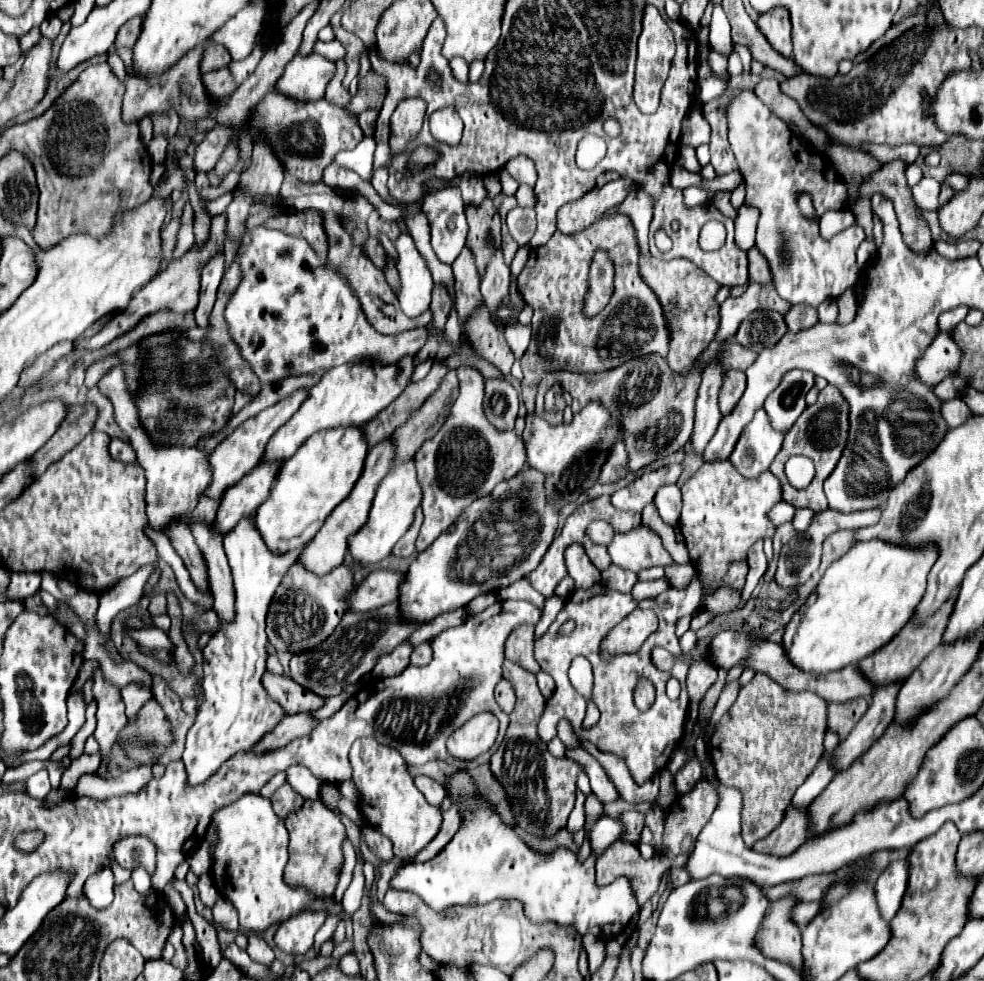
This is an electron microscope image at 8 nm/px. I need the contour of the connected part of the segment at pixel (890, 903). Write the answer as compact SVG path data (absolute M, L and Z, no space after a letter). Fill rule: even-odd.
M896 860L880 874L878 882L874 884L878 912L882 914L886 922L890 922L896 910L900 908L900 900L904 896L906 882L908 882L908 862Z

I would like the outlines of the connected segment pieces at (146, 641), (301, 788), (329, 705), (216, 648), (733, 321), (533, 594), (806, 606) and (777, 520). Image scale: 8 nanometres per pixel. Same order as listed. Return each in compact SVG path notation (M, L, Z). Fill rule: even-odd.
M126 629L125 632L142 647L147 647L149 649L167 649L168 651L175 650L175 646L170 642L168 636L159 629Z
M292 766L290 770L286 770L286 774L288 774L288 784L292 784L294 790L298 790L306 800L320 798L320 782L310 770Z
M338 694L338 696L332 696L332 698L328 698L326 700L326 704L320 708L320 710L316 710L314 714L318 714L318 718L322 720L322 718L328 718L330 714L334 714L336 710L340 710L342 706L344 706L344 702L346 702L346 694Z
M250 518L238 522L236 528L224 536L224 550L226 550L226 556L228 556L228 562L232 568L232 578L234 578L236 612L234 612L234 620L222 622L218 632L204 646L204 680L202 680L204 700L198 710L196 722L188 732L186 748L182 754L190 784L202 784L206 778L210 778L210 774L214 774L214 770L218 770L218 766L222 766L222 762L226 762L238 750L254 748L286 716L286 710L266 694L266 690L260 682L260 678L266 670L266 644L268 644L266 614L268 614L268 606L274 598L278 584L286 576L288 568L298 560L298 556L304 548L305 546L290 551L288 556L274 556L262 542L262 536L258 534L258 530L254 530L254 522L250 522Z
M750 284L742 296L738 296L738 298L730 296L720 304L720 328L716 332L716 340L734 338L740 322L758 308L760 288L762 286L758 286L758 284Z
M522 578L522 580L510 584L508 588L502 588L500 590L500 598L502 600L530 600L530 602L534 602L538 606L544 604L544 596L540 592L532 590L528 578Z
M858 542L838 562L834 562L822 576L816 590L806 598L798 610L798 618L786 626L782 648L802 672L824 676L846 666L856 666L862 658L874 654L886 646L910 620L914 606L920 602L926 590L926 576L934 564L934 550L906 550L902 546L890 546L888 542Z
M784 500L778 502L778 504L770 510L770 518L772 518L772 522L774 522L776 526L780 526L780 524L784 524L784 522L792 522L794 514L796 514L796 508L794 508L792 504L786 506Z

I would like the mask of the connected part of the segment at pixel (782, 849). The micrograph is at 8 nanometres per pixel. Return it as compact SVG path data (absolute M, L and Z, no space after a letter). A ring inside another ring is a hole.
M788 808L782 824L776 830L772 830L766 838L758 840L754 844L754 850L784 858L784 856L790 856L794 850L798 850L798 846L802 846L808 836L810 834L808 834L806 810Z

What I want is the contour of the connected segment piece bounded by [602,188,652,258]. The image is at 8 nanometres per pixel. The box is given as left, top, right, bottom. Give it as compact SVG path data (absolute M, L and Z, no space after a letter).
M632 190L624 202L608 208L606 212L602 212L602 218L608 218L612 214L628 214L628 218L632 220L632 226L636 230L636 238L638 240L638 248L640 254L650 258L650 248L648 248L648 224L652 218L652 202L650 196L644 190Z

